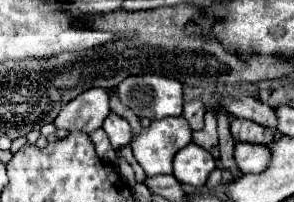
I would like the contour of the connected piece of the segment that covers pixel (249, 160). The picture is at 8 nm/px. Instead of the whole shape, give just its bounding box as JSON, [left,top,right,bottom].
[235,142,269,172]

